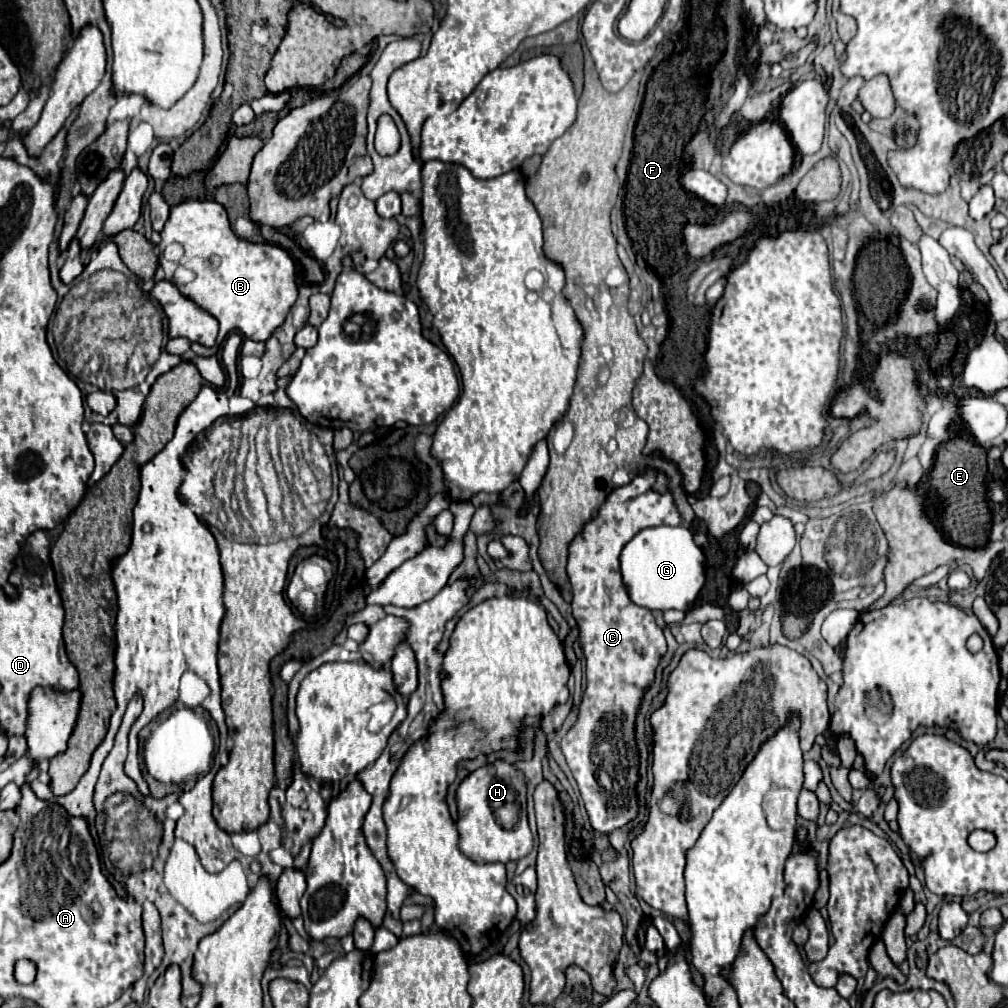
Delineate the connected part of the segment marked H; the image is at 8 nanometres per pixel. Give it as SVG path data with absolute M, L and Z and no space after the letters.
M495 760L471 772L457 788L457 808L459 808L459 850L479 862L513 862L527 856L533 848L533 836L527 824L527 778L523 772L505 760Z

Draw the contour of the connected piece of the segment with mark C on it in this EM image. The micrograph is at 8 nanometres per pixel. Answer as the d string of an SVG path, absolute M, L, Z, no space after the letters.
M645 472L627 486L615 488L597 518L585 524L585 530L569 548L567 574L573 586L571 608L579 626L579 644L585 654L587 686L577 722L561 740L561 750L579 786L591 828L603 836L633 822L639 814L635 720L643 694L655 680L657 664L667 652L663 630L657 626L651 610L633 604L619 566L623 546L637 532L651 526L681 524L671 494L655 494L651 490L655 478L655 472Z

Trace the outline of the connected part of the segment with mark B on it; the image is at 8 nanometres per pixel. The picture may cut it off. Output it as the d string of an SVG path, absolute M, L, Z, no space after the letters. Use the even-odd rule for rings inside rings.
M187 200L171 208L171 216L161 232L159 250L165 250L165 246L173 242L183 244L185 256L177 264L165 260L161 252L159 260L161 268L165 270L165 280L173 278L177 266L191 268L197 278L185 286L179 286L181 294L193 300L199 308L203 308L219 322L219 336L215 348L203 348L201 344L193 344L191 350L197 356L209 358L217 354L217 348L231 332L239 332L255 342L267 342L271 334L279 326L283 326L289 308L297 300L295 262L287 250L273 244L253 244L237 238L229 226L225 208L213 200ZM213 254L221 258L221 264L217 268L211 268L209 258Z

